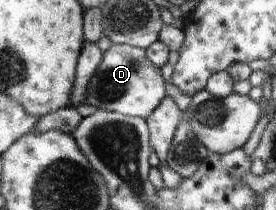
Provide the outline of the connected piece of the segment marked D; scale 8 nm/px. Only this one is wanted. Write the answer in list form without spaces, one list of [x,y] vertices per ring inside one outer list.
[[[112,44],[103,54],[102,61],[90,80],[87,104],[146,121],[165,97],[160,68],[149,60],[145,50],[126,44]]]

